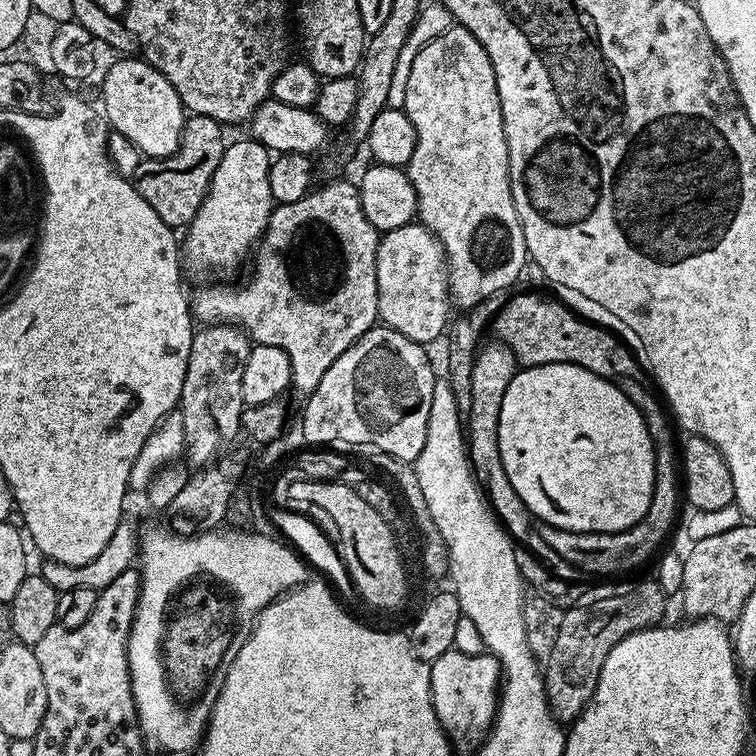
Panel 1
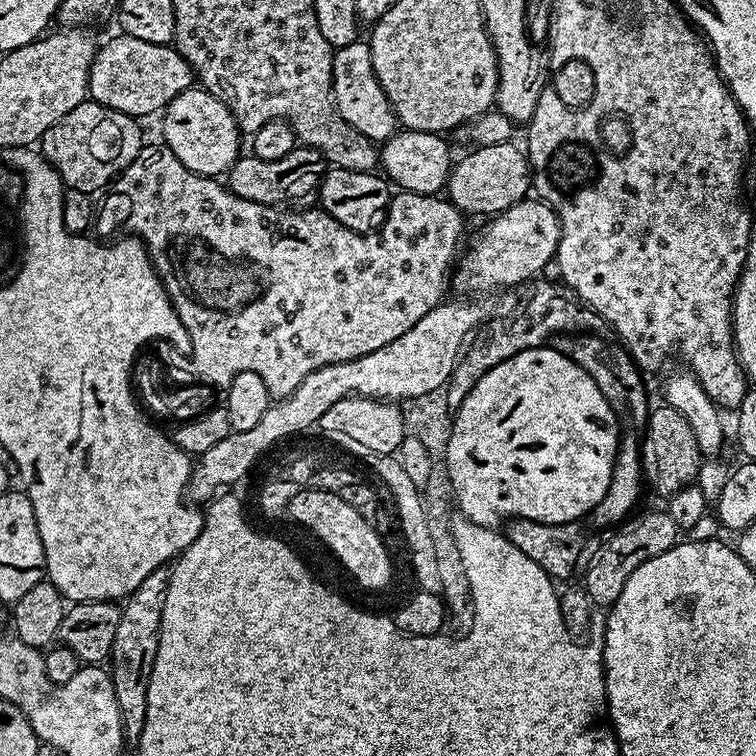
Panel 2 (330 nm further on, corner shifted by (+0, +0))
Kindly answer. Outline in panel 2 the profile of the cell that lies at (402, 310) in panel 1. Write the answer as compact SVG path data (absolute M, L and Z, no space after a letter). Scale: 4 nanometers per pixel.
M522 199L506 211L496 213L485 224L488 225L473 238L468 249L463 249L455 265L454 275L450 280L453 289L457 288L460 292L511 289L539 277L543 273L540 271L555 261L560 241L560 220L552 207L543 200Z

